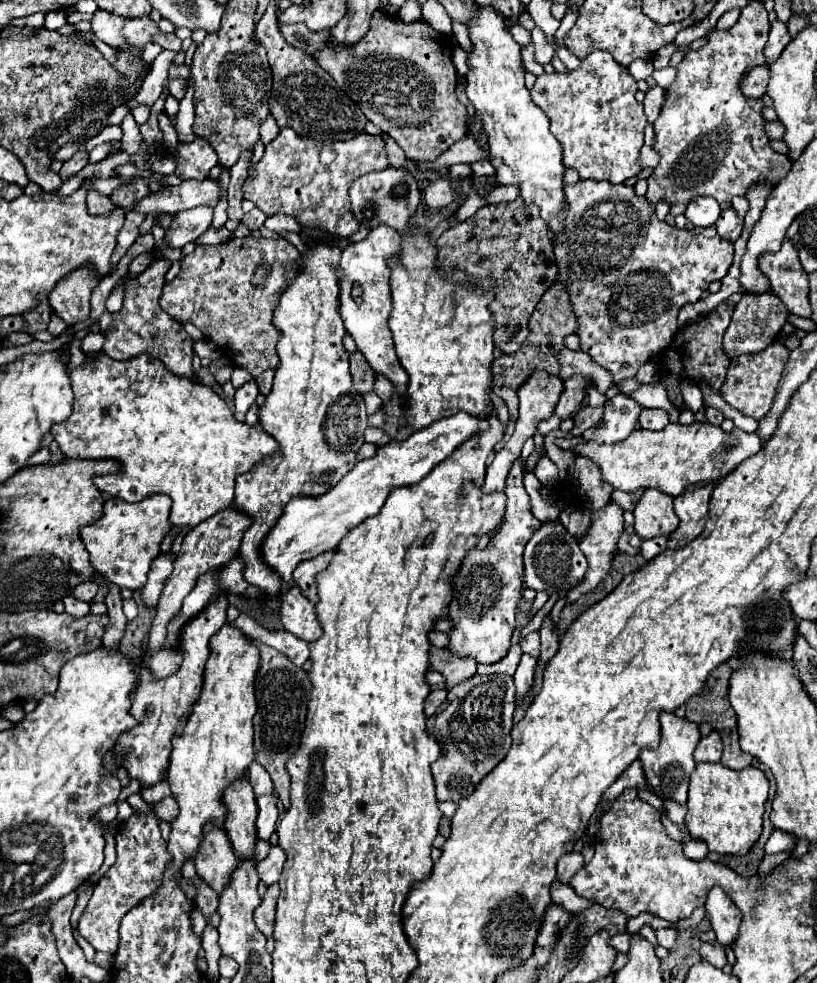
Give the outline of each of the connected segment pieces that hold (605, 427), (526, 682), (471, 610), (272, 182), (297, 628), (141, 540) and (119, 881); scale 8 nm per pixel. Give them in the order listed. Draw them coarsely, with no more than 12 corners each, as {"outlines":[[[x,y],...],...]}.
{"outlines":[[[608,399],[586,441],[626,439],[638,423],[642,405],[634,399]],[[522,655],[514,673],[516,695],[528,691],[536,659]],[[518,459],[506,515],[452,577],[448,649],[482,665],[510,651],[522,551],[540,525]],[[290,127],[244,199],[334,237],[360,229],[348,189],[390,167],[386,141],[318,143]],[[296,585],[282,595],[280,623],[308,643],[322,635],[314,605]],[[168,495],[108,499],[80,529],[108,581],[142,589],[170,531]],[[136,813],[116,833],[116,863],[96,883],[80,935],[114,953],[122,917],[160,883],[170,853],[158,819]]]}

